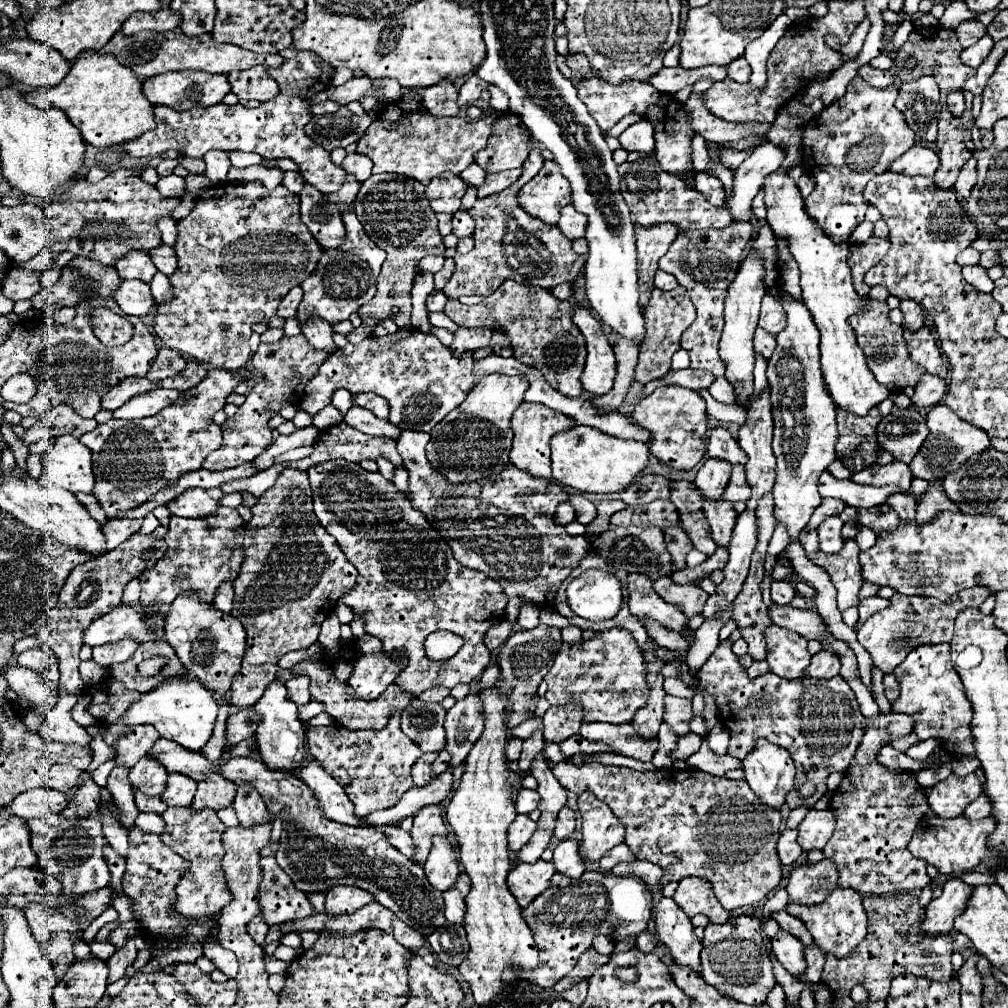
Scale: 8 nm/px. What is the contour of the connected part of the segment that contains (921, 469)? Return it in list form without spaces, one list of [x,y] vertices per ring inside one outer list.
[[[940,403],[936,407],[932,407],[926,415],[926,423],[928,423],[928,429],[930,429],[930,435],[926,437],[922,449],[918,451],[918,455],[912,459],[912,465],[910,465],[910,471],[914,473],[914,477],[920,477],[920,479],[926,479],[928,483],[942,483],[942,479],[956,471],[966,459],[970,459],[972,455],[976,453],[982,453],[984,449],[990,447],[990,439],[988,435],[966,423],[964,419],[960,419],[952,409],[948,409],[948,405]]]

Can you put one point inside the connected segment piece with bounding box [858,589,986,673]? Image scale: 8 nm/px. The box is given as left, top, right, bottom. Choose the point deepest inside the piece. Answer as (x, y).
(908, 622)

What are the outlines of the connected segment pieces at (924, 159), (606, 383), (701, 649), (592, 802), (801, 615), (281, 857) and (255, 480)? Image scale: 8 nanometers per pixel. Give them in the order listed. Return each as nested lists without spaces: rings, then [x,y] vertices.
[[[914,145],[896,161],[892,161],[890,171],[904,173],[904,175],[934,175],[938,169],[938,155],[922,145]]]
[[[576,305],[572,319],[576,327],[582,331],[588,349],[586,365],[580,375],[582,389],[592,395],[604,395],[612,389],[616,377],[614,351],[602,331],[602,323],[592,315],[590,309]]]
[[[728,607],[722,617],[718,619],[710,619],[710,621],[704,621],[702,627],[694,633],[694,641],[692,641],[692,647],[686,655],[686,663],[688,667],[694,671],[694,669],[700,669],[706,659],[712,655],[712,651],[716,649],[716,645],[720,643],[718,641],[718,631],[722,629],[722,625],[730,619],[732,615],[732,607]]]
[[[588,791],[578,797],[578,807],[582,815],[584,853],[588,861],[598,861],[608,849],[624,841],[624,825],[604,801],[598,801]]]
[[[772,603],[768,607],[768,615],[770,615],[772,623],[776,623],[778,627],[790,629],[790,631],[802,635],[808,641],[816,639],[816,641],[820,641],[824,651],[836,653],[832,649],[832,645],[828,643],[828,639],[826,639],[824,621],[820,619],[820,615],[816,611],[812,611],[812,609],[794,609],[790,605],[776,605],[776,603]]]
[[[234,757],[220,767],[220,773],[236,785],[250,783],[264,799],[268,811],[282,817],[282,837],[276,861],[284,873],[290,875],[296,889],[304,893],[326,891],[334,885],[354,885],[366,889],[380,905],[400,915],[408,927],[420,931],[422,937],[428,937],[446,923],[442,893],[430,887],[424,869],[394,849],[380,829],[360,829],[328,821],[320,813],[320,803],[308,785],[304,785],[296,775],[270,771],[262,761],[252,757]]]
[[[272,465],[270,469],[266,469],[266,471],[260,471],[260,473],[252,475],[250,479],[238,479],[238,481],[224,483],[224,485],[220,485],[220,491],[222,491],[222,493],[248,491],[248,493],[252,493],[252,495],[260,497],[264,491],[268,491],[268,489],[274,485],[276,477],[280,475],[280,471],[282,471],[284,467],[286,467],[286,465]]]

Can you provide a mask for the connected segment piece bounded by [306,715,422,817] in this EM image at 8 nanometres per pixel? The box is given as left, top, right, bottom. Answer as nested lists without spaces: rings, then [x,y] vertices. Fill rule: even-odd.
[[[394,715],[380,731],[350,731],[342,725],[330,725],[312,727],[306,737],[310,755],[344,787],[348,799],[356,807],[356,815],[362,817],[378,809],[388,809],[400,801],[404,791],[412,787],[410,769],[422,755],[418,745],[402,733],[400,715]]]

